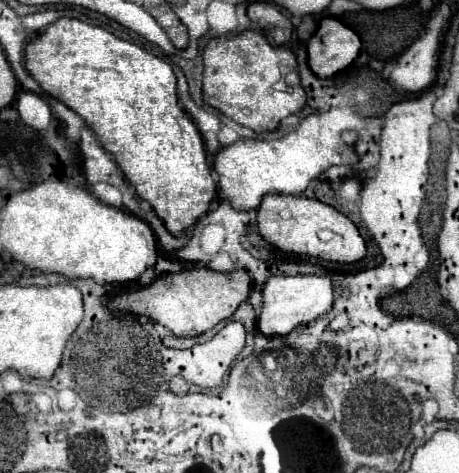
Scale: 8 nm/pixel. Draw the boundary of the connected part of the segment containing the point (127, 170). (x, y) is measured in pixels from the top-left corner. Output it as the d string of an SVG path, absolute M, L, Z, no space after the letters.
M60 18L26 44L24 66L44 92L84 118L84 122L96 132L104 150L114 154L124 176L136 188L136 194L154 208L170 234L180 236L208 212L216 196L216 182L208 168L204 140L196 124L178 104L176 76L168 62L132 42L116 38L100 26L86 24L78 18Z

